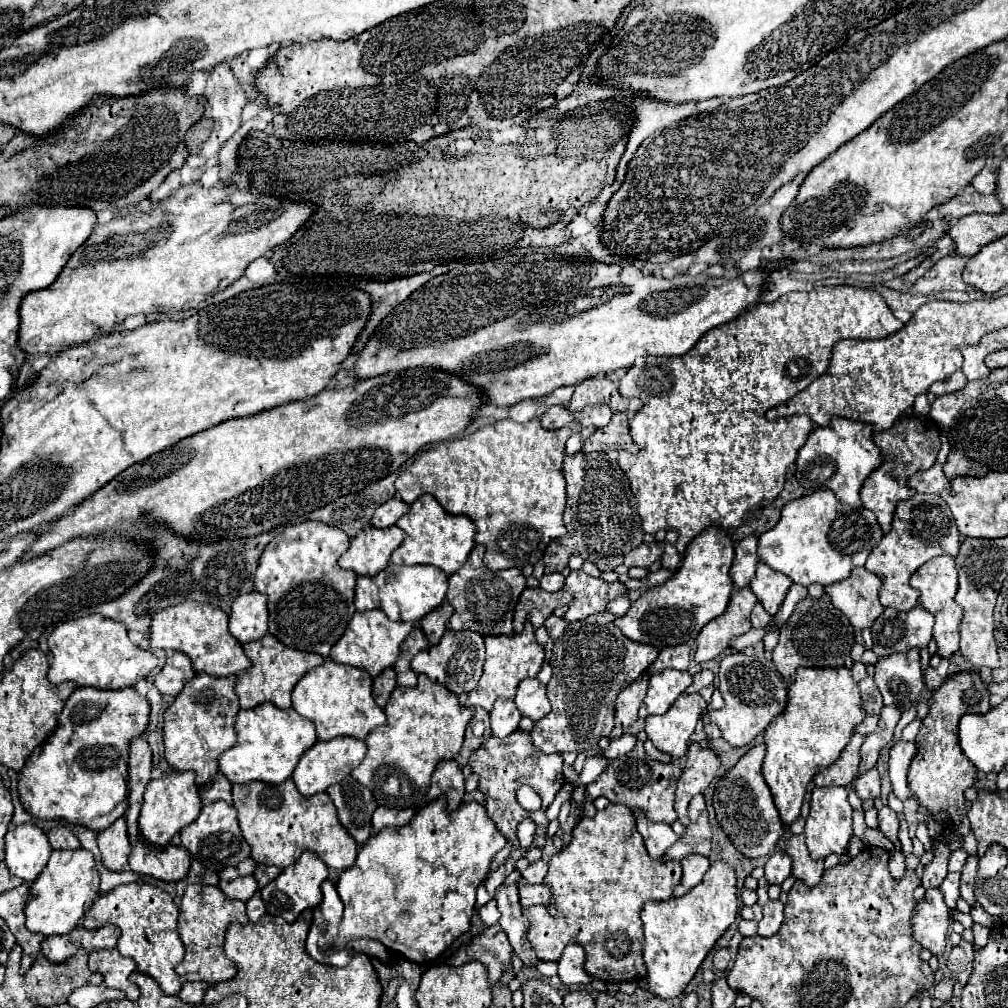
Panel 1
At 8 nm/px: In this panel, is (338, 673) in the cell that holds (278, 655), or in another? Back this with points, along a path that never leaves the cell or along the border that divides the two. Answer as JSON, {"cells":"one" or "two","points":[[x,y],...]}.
{"cells":"two","points":[[292,707],[292,691],[295,684],[309,670],[324,664],[326,657]]}

